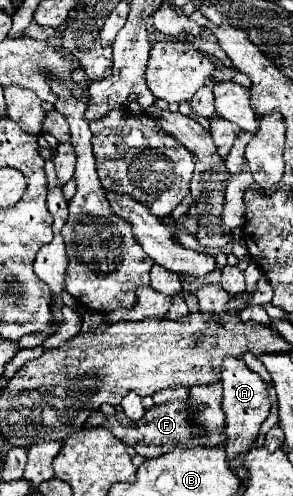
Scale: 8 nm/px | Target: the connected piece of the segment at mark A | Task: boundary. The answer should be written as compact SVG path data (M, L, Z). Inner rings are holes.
M225 357L221 365L221 385L223 385L223 411L225 411L225 453L229 455L229 461L237 455L251 449L251 445L259 437L259 429L263 421L269 417L271 399L267 395L267 383L249 367L243 363L243 359Z

